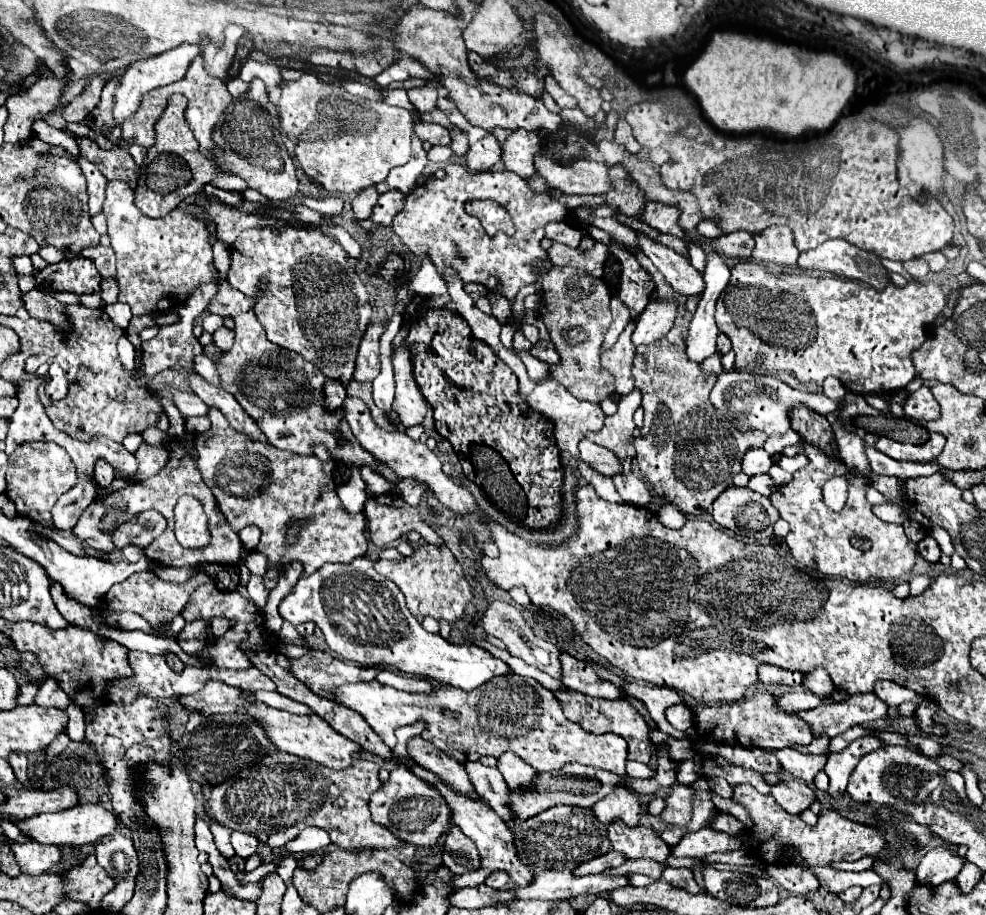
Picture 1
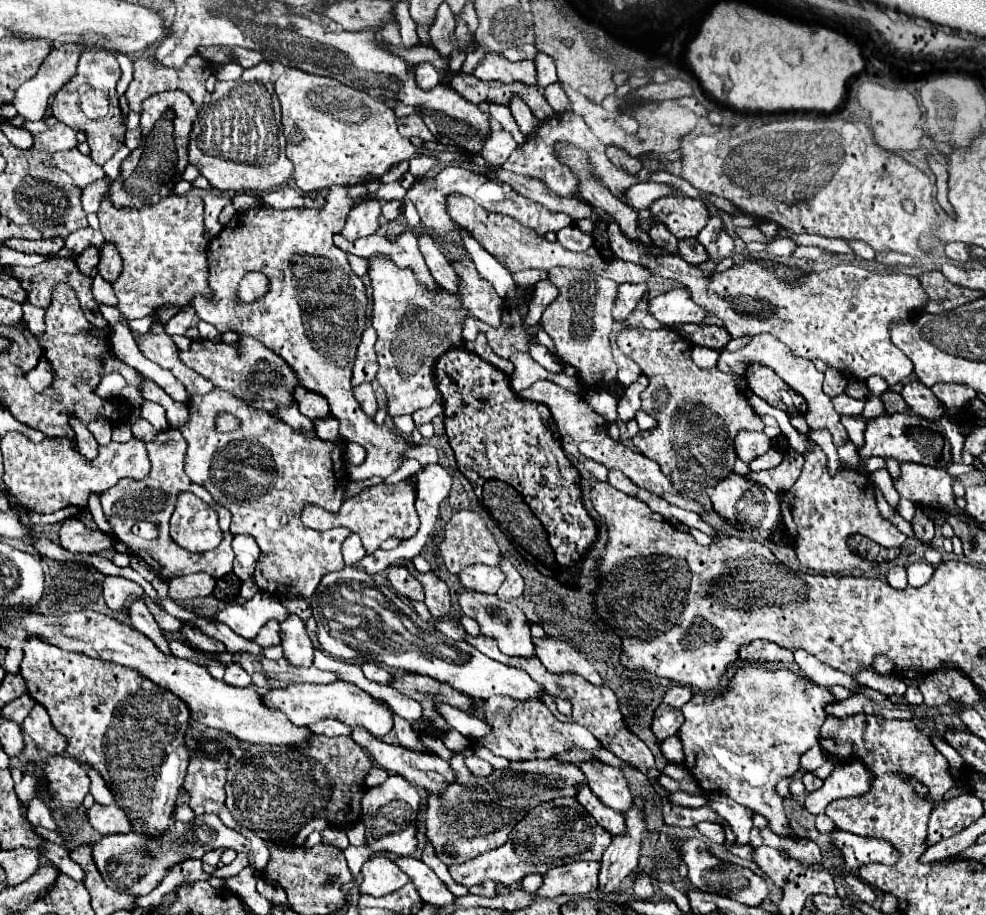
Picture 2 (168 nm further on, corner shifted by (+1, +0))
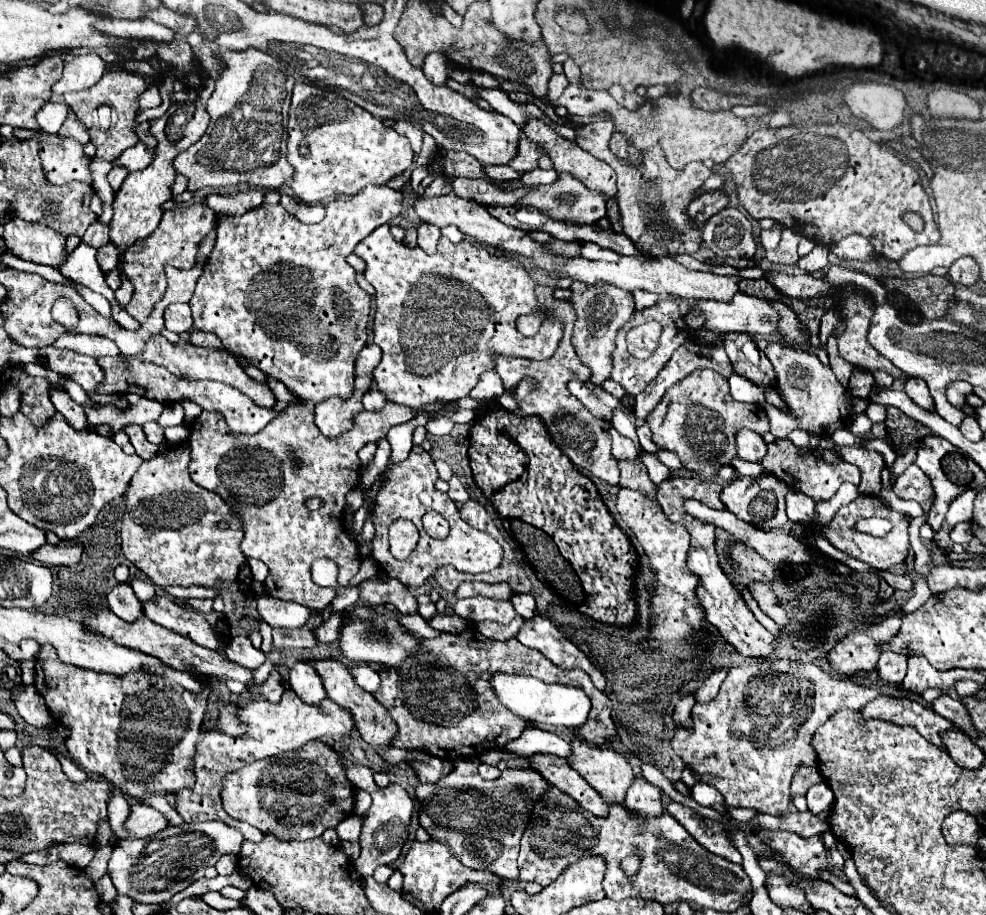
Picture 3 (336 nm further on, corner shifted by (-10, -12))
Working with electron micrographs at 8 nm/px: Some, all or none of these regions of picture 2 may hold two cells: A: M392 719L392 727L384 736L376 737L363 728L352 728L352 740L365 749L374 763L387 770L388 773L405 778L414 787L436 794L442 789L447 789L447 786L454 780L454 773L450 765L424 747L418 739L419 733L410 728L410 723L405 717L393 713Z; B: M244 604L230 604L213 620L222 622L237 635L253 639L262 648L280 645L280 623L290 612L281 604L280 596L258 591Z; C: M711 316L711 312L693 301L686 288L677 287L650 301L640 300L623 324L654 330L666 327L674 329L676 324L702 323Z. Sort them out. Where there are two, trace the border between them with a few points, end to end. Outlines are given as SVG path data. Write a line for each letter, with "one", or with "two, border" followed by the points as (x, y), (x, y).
A: two, border (377, 739), (381, 739), (389, 744), (401, 745), (419, 751), (428, 751)
B: two, border (280, 622), (271, 619), (253, 639)
C: two, border (649, 301), (648, 310), (650, 313), (666, 326)

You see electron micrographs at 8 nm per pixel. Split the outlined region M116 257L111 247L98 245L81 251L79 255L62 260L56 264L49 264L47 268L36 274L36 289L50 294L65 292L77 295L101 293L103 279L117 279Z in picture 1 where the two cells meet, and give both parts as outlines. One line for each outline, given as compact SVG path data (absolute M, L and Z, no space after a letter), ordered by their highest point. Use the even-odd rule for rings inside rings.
M103 245L89 247L89 249L81 251L79 255L94 262L102 279L117 279L117 261L111 247Z
M77 255L49 264L36 274L36 289L50 294L65 292L77 295L101 293L102 277L92 260Z

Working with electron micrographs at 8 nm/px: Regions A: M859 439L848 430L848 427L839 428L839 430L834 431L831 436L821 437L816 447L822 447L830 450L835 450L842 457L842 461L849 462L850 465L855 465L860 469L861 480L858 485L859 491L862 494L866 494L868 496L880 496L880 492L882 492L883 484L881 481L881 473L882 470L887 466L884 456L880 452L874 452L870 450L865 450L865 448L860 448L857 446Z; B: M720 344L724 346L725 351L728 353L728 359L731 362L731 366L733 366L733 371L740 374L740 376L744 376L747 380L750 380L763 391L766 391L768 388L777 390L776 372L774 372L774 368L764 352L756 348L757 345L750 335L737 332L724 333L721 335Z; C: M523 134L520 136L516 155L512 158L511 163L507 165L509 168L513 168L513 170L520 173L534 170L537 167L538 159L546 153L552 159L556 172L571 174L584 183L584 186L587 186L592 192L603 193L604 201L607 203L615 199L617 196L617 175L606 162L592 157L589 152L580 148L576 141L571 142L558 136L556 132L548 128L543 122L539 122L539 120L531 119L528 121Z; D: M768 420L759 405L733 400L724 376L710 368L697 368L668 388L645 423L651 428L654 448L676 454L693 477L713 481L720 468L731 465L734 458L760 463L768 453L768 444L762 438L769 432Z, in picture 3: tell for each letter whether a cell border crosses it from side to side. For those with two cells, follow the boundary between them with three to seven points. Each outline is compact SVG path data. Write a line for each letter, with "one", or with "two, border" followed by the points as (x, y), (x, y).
A: two, border (828, 439), (838, 446), (856, 445)
B: one
C: two, border (523, 135), (534, 141), (545, 152)
D: two, border (762, 436), (746, 427), (740, 430), (735, 435), (735, 446), (738, 456)

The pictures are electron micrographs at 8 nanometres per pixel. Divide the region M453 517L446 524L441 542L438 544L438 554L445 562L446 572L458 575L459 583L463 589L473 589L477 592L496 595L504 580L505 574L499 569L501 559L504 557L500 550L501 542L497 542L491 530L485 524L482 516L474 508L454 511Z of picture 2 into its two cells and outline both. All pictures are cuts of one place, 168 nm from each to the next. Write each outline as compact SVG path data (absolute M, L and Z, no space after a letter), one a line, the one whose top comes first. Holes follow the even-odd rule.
M474 508L454 511L453 517L446 524L446 529L441 542L438 544L438 554L445 562L446 572L459 575L463 568L475 565L485 564L485 566L499 567L501 559L504 557L500 550L501 542L497 542L491 534L491 530L485 524L485 516L482 516Z
M475 564L463 568L458 575L459 583L463 589L473 589L477 592L496 595L504 580L505 574L499 567Z

